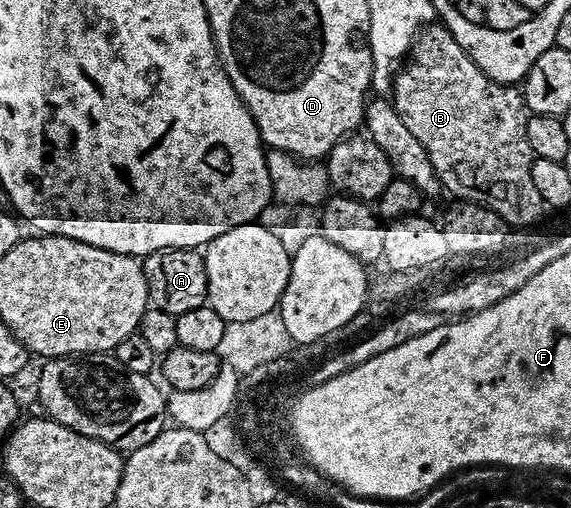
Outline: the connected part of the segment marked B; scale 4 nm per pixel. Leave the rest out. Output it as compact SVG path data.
M430 24L418 33L413 40L411 57L405 64L398 74L396 71L392 75L391 101L411 136L427 148L427 156L431 156L442 187L450 190L454 199L475 202L495 211L510 227L529 226L539 221L547 207L535 189L535 180L531 180L534 157L527 144L527 107L522 91L516 85L488 78L443 24Z

